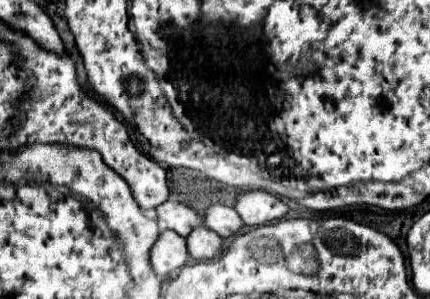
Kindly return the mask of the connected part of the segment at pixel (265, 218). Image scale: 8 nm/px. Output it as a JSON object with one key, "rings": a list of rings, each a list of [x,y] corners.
{"rings":[[[251,190],[239,194],[235,210],[247,226],[263,226],[281,220],[287,214],[287,204],[265,190]]]}

